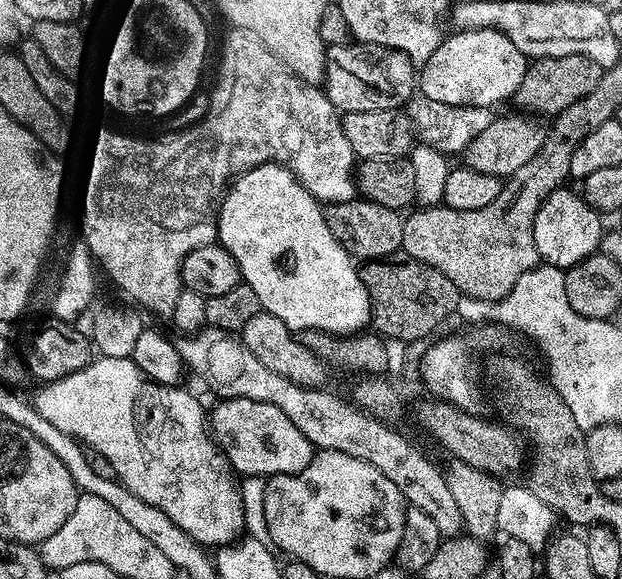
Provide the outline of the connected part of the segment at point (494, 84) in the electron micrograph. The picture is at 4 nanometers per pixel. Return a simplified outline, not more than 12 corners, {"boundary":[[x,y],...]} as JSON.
{"boundary":[[503,32],[446,36],[420,94],[485,106],[519,89],[529,61]]}

